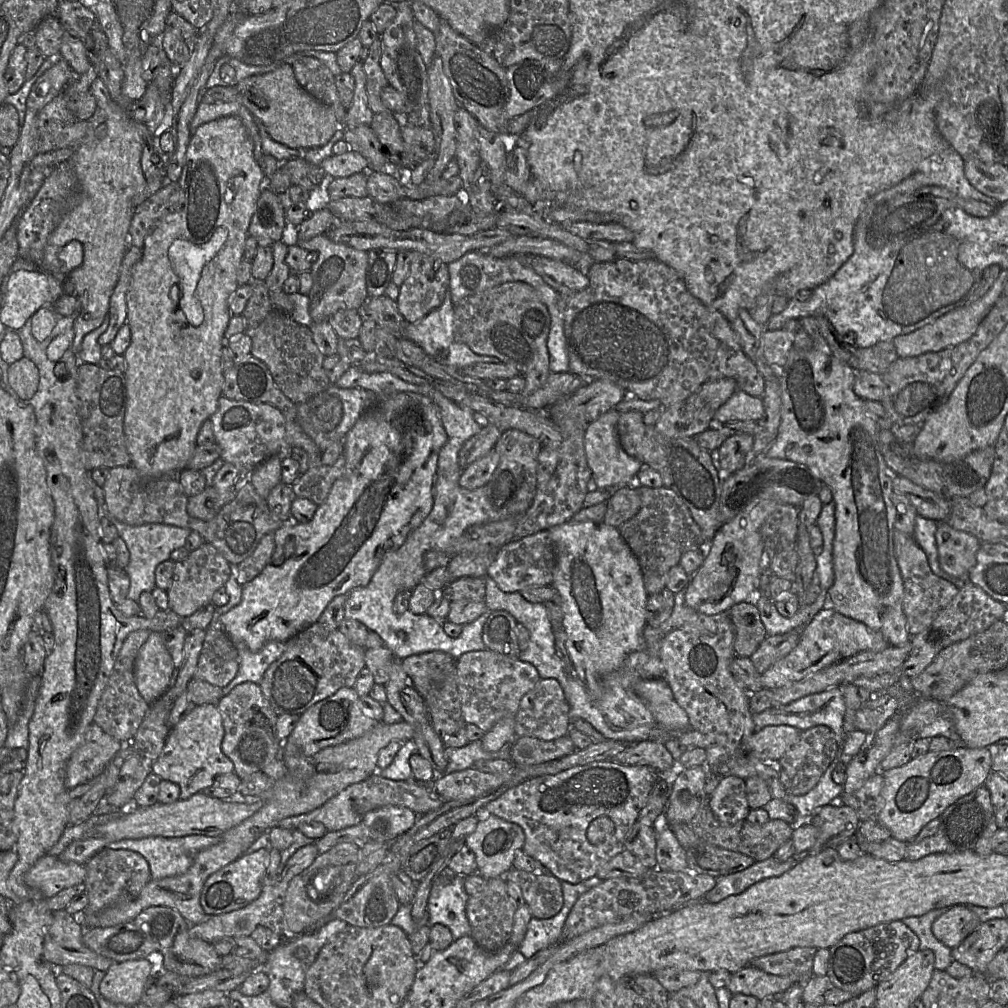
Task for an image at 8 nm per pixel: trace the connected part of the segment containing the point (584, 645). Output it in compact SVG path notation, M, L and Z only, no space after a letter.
M569 521L548 529L554 545L556 563L553 572L553 588L562 600L563 628L566 633L566 649L574 671L591 698L602 694L602 678L619 669L632 652L645 646L643 631L646 622L647 593L637 557L617 528L604 522Z

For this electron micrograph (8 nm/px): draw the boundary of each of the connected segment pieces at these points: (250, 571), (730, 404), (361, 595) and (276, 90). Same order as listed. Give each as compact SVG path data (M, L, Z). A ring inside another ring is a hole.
M270 532L262 537L253 553L237 565L237 582L244 585L260 574L271 561L274 550L274 532Z
M737 390L715 412L713 421L720 423L735 421L759 421L764 415L764 406L761 397L753 397Z
M339 338L337 353L351 366L334 384L335 386L343 389L362 388L371 390L376 394L376 402L384 401L398 392L414 392L425 395L438 406L443 427L448 437L447 442L439 452L438 467L433 486L434 504L430 513L407 536L400 547L384 554L378 569L366 586L353 589L347 594L344 617L358 620L369 631L376 632L383 639L386 648L391 650L395 658L399 660L431 651L448 653L457 660L464 653L485 650L486 646L482 640L482 631L491 611L487 610L473 622L463 625L461 634L457 638L452 638L445 633L442 621L436 620L427 614L414 614L410 609L402 614L395 613L394 599L398 592L402 590L413 591L419 583L422 583L428 573L423 563L423 556L427 551L445 551L470 526L500 521L514 515L524 514L532 501L517 501L502 508L495 508L488 498L486 485L475 490L468 490L459 485L459 479L463 471L459 465L459 452L465 442L482 429L473 418L473 413L476 411L462 408L458 403L442 395L433 386L408 383L388 372L365 372L360 365L355 364L364 362L370 354L364 350L358 338Z
M283 64L274 71L246 77L232 86L205 89L202 102L237 102L261 122L271 138L290 148L313 148L328 143L339 127L334 111L310 95L297 82L292 65Z

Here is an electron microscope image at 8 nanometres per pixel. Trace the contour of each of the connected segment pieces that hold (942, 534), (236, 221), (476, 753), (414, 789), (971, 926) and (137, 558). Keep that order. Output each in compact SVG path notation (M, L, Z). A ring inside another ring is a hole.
M937 521L936 544L941 569L955 578L967 578L976 564L982 542L970 533Z
M225 116L200 125L192 132L185 154L178 184L182 190L182 204L168 213L157 227L145 238L141 259L132 270L131 284L126 294L127 320L131 332L131 342L126 349L125 378L127 386L127 403L124 416L124 435L127 451L131 458L131 466L138 470L145 480L163 476L176 476L187 469L194 450L197 447L196 438L203 422L211 417L218 408L218 399L222 395L224 375L222 371L222 348L226 344L224 333L231 318L229 300L238 287L237 270L243 259L245 240L257 200L262 189L264 177L262 167L253 154L253 141L240 118ZM177 307L183 311L187 323L173 320L173 312Z
M481 740L473 741L463 747L446 747L445 755L448 764L445 773L462 771L473 767L475 762L481 759L505 759L510 760L510 744L506 744L497 752L485 751Z
M377 772L346 789L360 815L385 806L403 806L423 815L444 804L440 796L427 784L414 779L391 780Z
M958 904L932 923L932 933L942 944L954 949L959 946L981 924L978 916L968 906Z
M105 510L105 516L115 525L119 536L125 541L129 551L129 563L124 568L130 579L127 597L138 603L142 592L151 592L156 586L155 569L163 561L170 560L170 554L177 548L183 547L191 530L178 526L147 523L132 526L114 518Z

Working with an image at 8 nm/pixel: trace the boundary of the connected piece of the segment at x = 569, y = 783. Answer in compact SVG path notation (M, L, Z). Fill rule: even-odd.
M609 760L595 761L592 763L585 764L585 765L574 766L572 768L563 770L556 774L544 775L544 776L539 776L539 777L528 779L508 789L497 799L487 803L484 806L483 813L493 814L508 822L512 822L512 823L519 825L525 833L525 843L522 848L522 851L525 854L539 861L542 865L544 865L549 870L550 874L554 876L555 878L557 878L559 881L568 882L570 884L579 884L595 876L597 874L597 871L608 860L610 860L611 858L613 858L614 856L616 856L617 854L625 850L624 848L625 838L627 834L629 833L629 831L631 830L632 826L635 824L635 822L638 821L640 811L646 805L647 799L652 790L652 787L659 778L660 778L660 773L646 765L624 765L624 764L620 764L620 763L609 761ZM600 816L607 816L612 820L612 822L614 823L614 832L604 842L594 845L590 843L590 841L587 838L587 829L590 823L594 819Z

